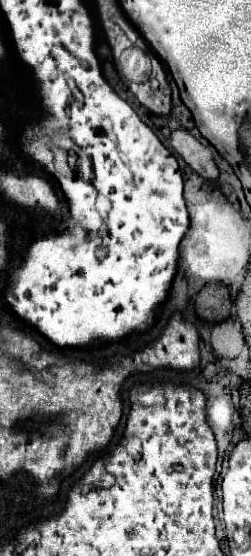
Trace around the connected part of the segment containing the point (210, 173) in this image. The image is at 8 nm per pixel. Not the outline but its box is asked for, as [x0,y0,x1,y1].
[170,131,218,181]

